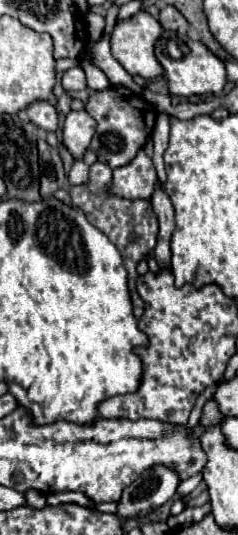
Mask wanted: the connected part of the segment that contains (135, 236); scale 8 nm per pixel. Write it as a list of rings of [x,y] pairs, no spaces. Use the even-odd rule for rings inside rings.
[[[95,162],[89,168],[89,180],[85,184],[77,186],[69,186],[69,194],[71,194],[71,206],[79,208],[85,212],[87,220],[91,220],[91,224],[95,224],[101,232],[107,234],[107,238],[117,246],[117,250],[123,256],[127,274],[129,274],[129,292],[131,292],[131,300],[133,300],[133,314],[137,318],[141,318],[143,314],[143,300],[137,294],[135,282],[137,282],[137,264],[141,260],[145,260],[157,242],[157,216],[153,214],[151,202],[149,200],[127,200],[111,194],[111,168],[107,164]]]

